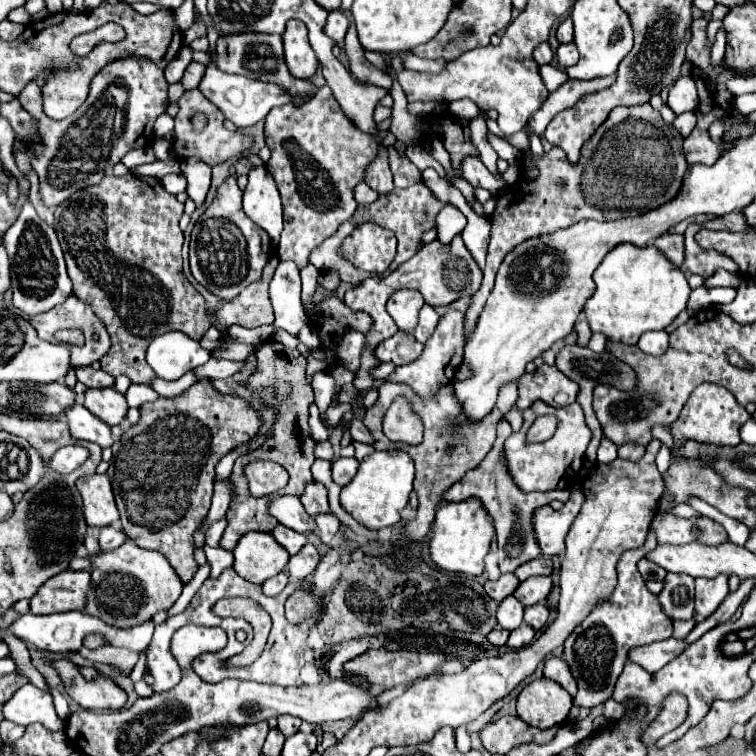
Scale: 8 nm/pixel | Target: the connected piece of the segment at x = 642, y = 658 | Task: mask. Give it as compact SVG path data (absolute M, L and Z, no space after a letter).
M669 637L669 639L665 639L665 641L653 643L653 645L633 647L633 649L629 651L627 659L653 673L653 671L659 671L661 667L665 667L669 661L673 661L679 653L683 653L685 647L687 647L687 645L685 645L683 639Z

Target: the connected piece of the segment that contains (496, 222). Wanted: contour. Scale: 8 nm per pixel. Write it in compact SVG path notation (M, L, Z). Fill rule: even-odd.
M649 103L643 105L633 105L633 107L615 107L609 117L605 119L603 125L599 125L595 129L595 133L591 135L591 139L581 147L581 155L577 165L571 165L565 151L559 147L553 147L549 153L543 155L533 155L529 153L529 159L535 161L539 175L535 179L529 179L527 175L521 173L519 181L515 185L511 185L511 197L505 195L501 201L497 197L497 205L493 212L491 221L491 237L489 241L489 251L487 251L487 267L483 271L483 283L481 289L475 293L475 297L471 297L471 305L469 311L465 315L465 335L469 335L475 327L475 319L479 317L489 291L493 287L495 281L495 273L503 261L503 255L507 251L511 251L511 247L515 247L517 243L521 243L523 239L547 233L547 231L555 231L561 227L569 227L575 225L581 219L597 219L597 221L615 221L615 219L623 219L629 215L641 215L649 209L655 209L667 201L671 201L675 197L675 193L681 187L681 179L687 171L687 161L683 155L683 137L671 129L669 125L663 123L661 115L657 109L653 109ZM559 183L565 183L565 189L559 189Z

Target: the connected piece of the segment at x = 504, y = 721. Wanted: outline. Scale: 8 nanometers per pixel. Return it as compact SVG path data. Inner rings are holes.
M503 715L501 721L495 723L495 747L485 747L489 753L507 755L511 749L523 743L549 743L559 731L559 725L549 729L531 727L519 715Z

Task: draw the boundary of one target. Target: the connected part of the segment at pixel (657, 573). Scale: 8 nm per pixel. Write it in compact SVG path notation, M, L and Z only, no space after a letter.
M645 557L639 561L639 573L643 575L643 579L659 579L659 581L663 581L667 575L667 571L663 567L659 567L657 563L653 563Z

